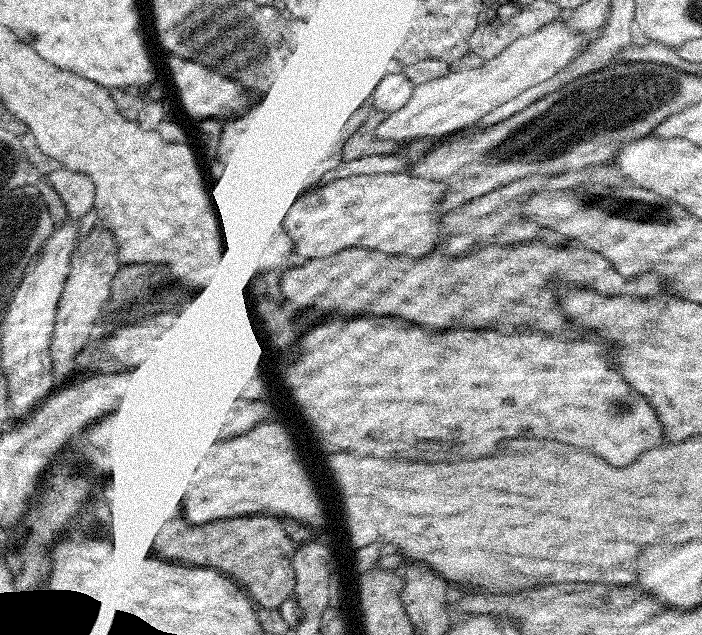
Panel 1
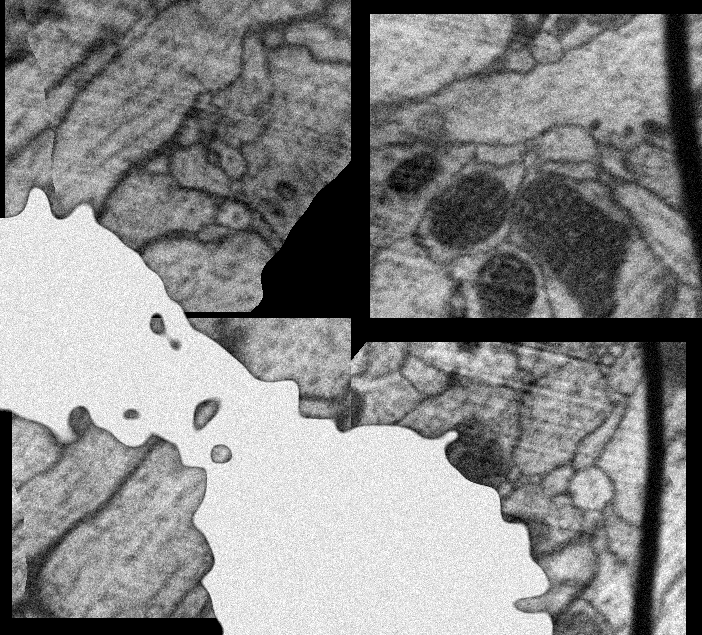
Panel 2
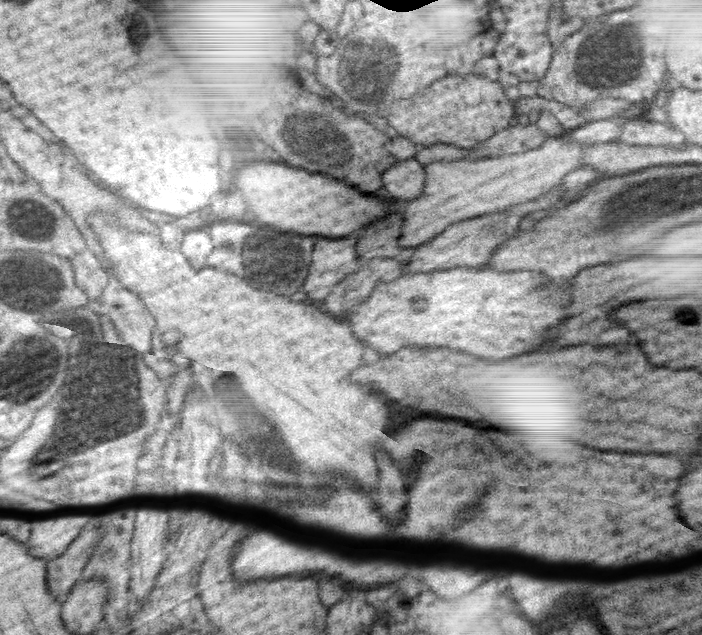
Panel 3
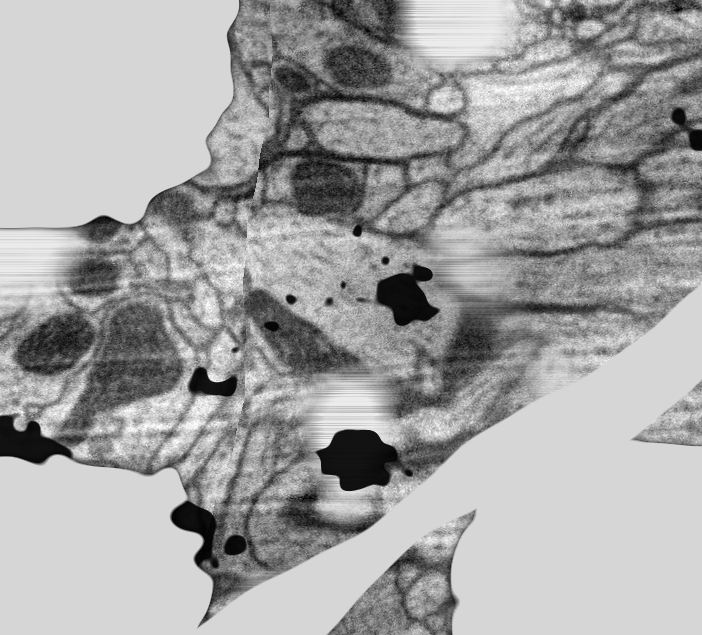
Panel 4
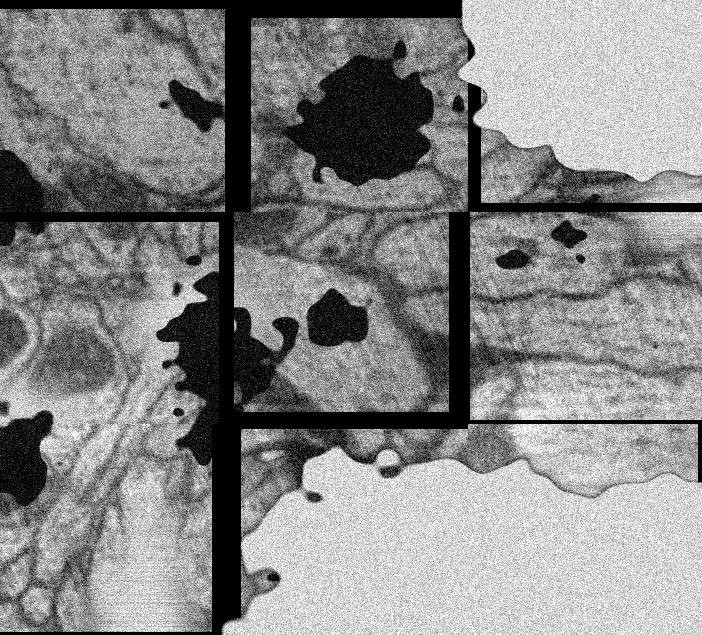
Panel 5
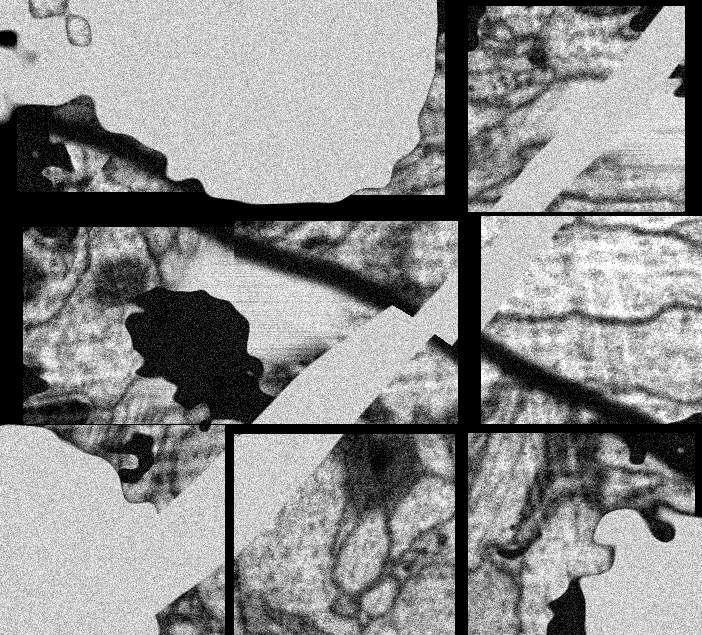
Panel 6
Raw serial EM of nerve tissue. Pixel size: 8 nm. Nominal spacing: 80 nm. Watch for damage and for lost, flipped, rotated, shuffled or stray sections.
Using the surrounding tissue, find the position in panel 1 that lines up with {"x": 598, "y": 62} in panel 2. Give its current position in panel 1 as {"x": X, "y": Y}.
{"x": 160, "y": 167}

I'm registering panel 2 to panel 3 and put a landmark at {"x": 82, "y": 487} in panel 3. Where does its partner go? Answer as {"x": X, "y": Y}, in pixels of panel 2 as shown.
{"x": 644, "y": 309}

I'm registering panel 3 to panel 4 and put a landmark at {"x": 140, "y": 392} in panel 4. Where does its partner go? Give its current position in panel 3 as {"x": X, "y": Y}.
{"x": 107, "y": 435}

